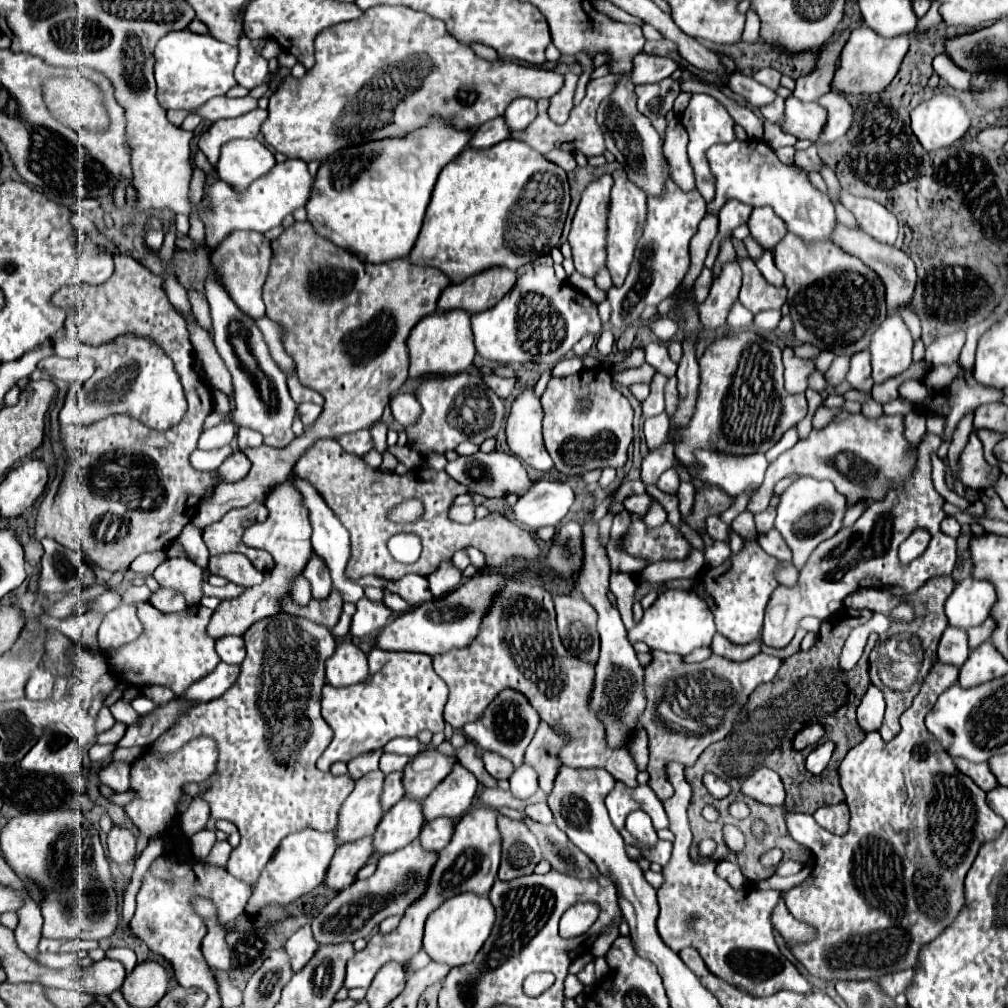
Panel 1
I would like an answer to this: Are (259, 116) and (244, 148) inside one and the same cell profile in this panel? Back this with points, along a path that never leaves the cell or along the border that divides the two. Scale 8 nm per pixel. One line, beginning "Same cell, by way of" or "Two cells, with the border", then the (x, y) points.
Two cells, with the border (215, 167), (218, 164), (219, 154), (221, 153), (222, 147), (228, 141), (233, 141), (234, 139), (260, 138)

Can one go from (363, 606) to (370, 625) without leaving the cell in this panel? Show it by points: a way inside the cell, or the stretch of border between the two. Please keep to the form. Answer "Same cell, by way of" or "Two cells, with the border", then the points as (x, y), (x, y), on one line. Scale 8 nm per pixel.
Same cell, by way of (364, 619)

